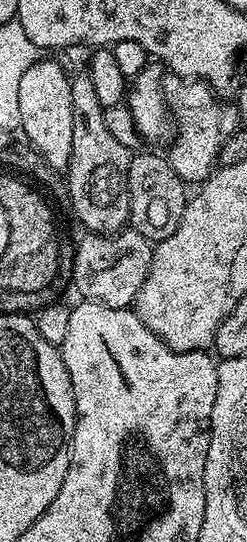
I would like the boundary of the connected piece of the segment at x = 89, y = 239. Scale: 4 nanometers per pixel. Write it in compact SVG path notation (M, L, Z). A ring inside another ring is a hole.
M131 227L108 235L85 235L73 253L73 285L84 300L128 309L147 279L153 251L151 242Z

